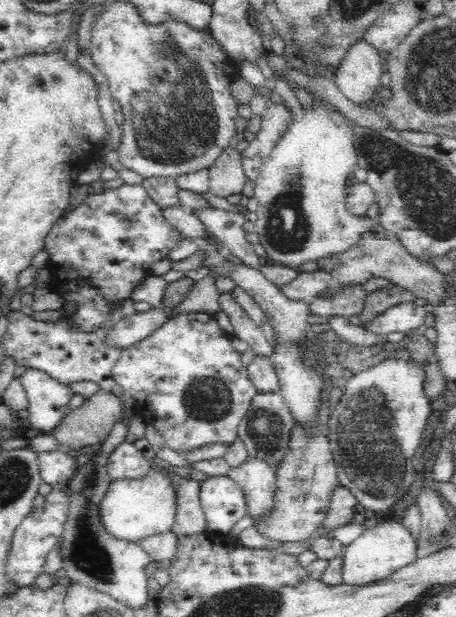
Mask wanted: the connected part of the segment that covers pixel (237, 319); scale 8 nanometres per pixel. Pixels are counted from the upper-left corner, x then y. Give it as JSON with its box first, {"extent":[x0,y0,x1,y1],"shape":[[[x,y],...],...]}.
{"extent":[219,292,273,357],"shape":[[[231,292],[219,294],[220,307],[228,313],[234,329],[234,337],[239,337],[245,341],[252,353],[260,357],[269,357],[273,352],[273,347],[268,342],[266,334],[254,323],[233,300]]]}

